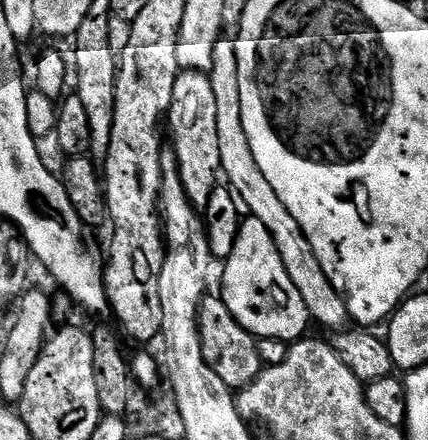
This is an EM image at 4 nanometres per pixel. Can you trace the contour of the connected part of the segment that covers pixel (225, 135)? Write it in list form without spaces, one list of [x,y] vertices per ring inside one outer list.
[[[223,38],[216,42],[216,51],[212,54],[212,70],[208,75],[212,82],[212,90],[216,90],[216,127],[220,129],[221,175],[225,183],[238,197],[241,207],[249,215],[260,218],[260,222],[264,222],[268,229],[268,234],[272,234],[272,240],[276,242],[276,248],[284,258],[284,268],[288,270],[292,282],[296,282],[296,288],[300,290],[300,296],[308,306],[311,321],[315,325],[323,324],[326,328],[334,328],[333,330],[345,329],[351,323],[346,297],[324,272],[324,266],[320,264],[316,250],[312,250],[312,242],[308,242],[300,222],[292,218],[288,206],[280,202],[276,190],[272,190],[272,185],[268,178],[264,178],[260,166],[256,166],[256,158],[252,154],[252,146],[249,145],[244,118],[240,112],[240,66],[233,39]]]

